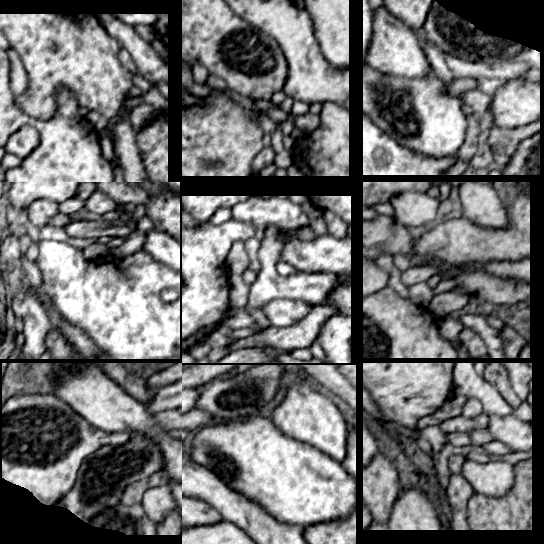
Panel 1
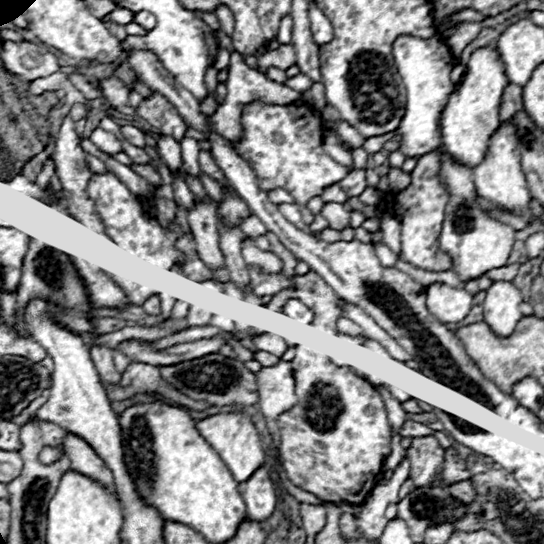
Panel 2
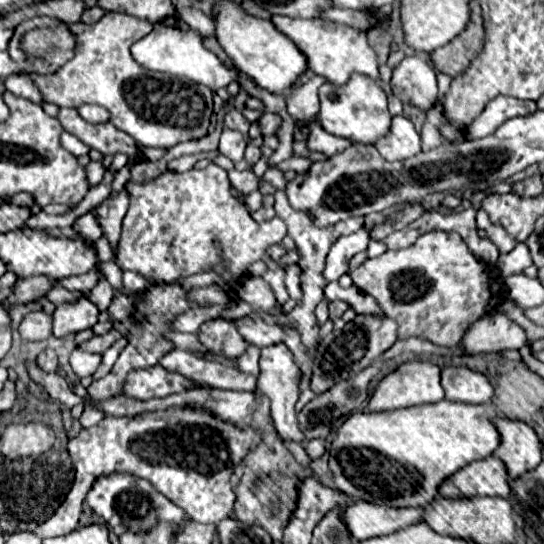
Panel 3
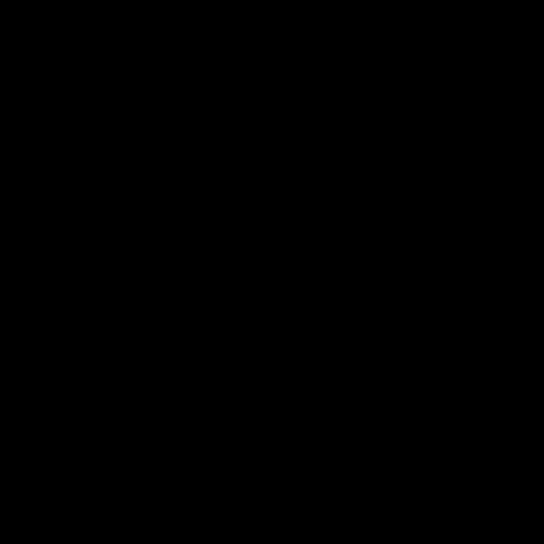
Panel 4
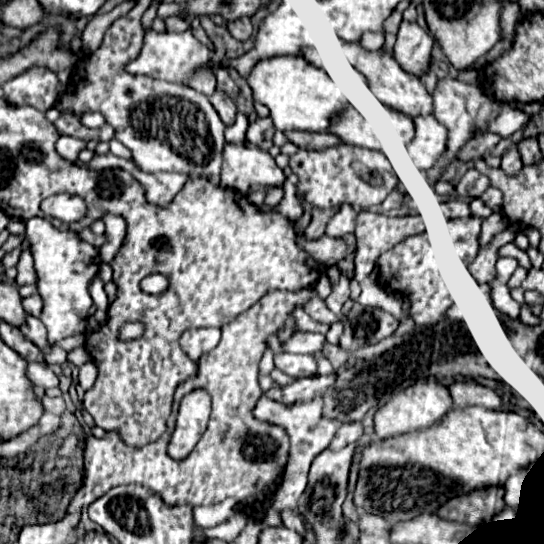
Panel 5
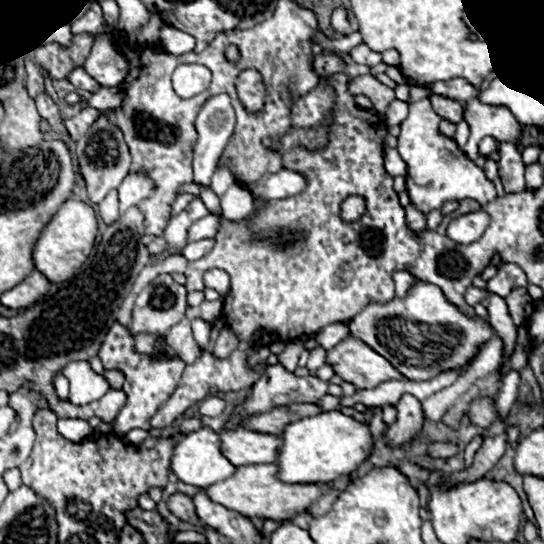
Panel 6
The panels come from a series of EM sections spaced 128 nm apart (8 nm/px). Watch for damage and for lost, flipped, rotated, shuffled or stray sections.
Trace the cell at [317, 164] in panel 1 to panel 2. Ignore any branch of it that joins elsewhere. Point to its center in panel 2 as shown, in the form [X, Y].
[420, 207]

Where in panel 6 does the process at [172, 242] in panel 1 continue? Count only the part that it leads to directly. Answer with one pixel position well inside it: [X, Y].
[194, 249]

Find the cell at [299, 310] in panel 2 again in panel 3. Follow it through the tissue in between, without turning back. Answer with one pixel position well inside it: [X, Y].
[337, 261]

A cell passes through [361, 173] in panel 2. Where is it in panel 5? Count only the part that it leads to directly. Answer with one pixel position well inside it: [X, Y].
[221, 101]

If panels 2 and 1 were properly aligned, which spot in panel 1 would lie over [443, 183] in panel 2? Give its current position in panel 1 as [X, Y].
[368, 110]

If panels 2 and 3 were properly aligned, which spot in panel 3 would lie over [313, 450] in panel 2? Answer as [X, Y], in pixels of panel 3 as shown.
[442, 313]

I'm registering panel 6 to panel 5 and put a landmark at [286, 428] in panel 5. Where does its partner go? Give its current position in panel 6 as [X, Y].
[169, 160]

